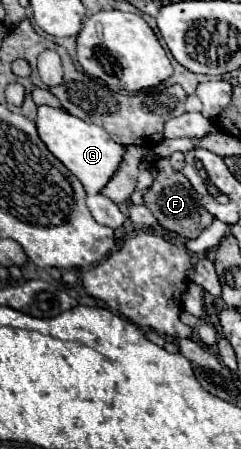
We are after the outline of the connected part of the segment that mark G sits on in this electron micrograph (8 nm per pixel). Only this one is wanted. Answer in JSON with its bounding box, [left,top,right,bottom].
[37,105,125,193]

